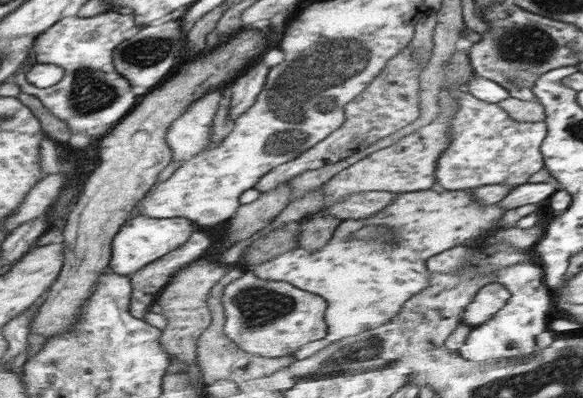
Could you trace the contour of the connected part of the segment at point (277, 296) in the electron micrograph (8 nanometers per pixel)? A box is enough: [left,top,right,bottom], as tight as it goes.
[224,269,329,357]

